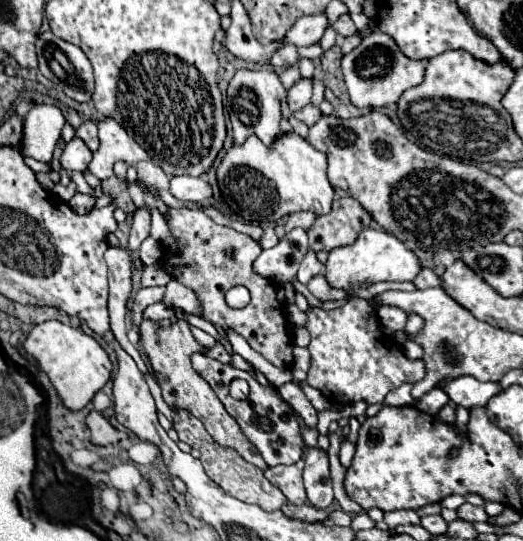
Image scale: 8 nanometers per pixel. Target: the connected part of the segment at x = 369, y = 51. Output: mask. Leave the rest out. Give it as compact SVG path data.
M380 29L370 33L358 47L354 47L352 53L342 57L342 75L344 83L350 95L352 105L356 107L384 107L390 103L396 103L398 97L410 89L422 83L426 71L426 61L414 61L408 59L394 39Z

